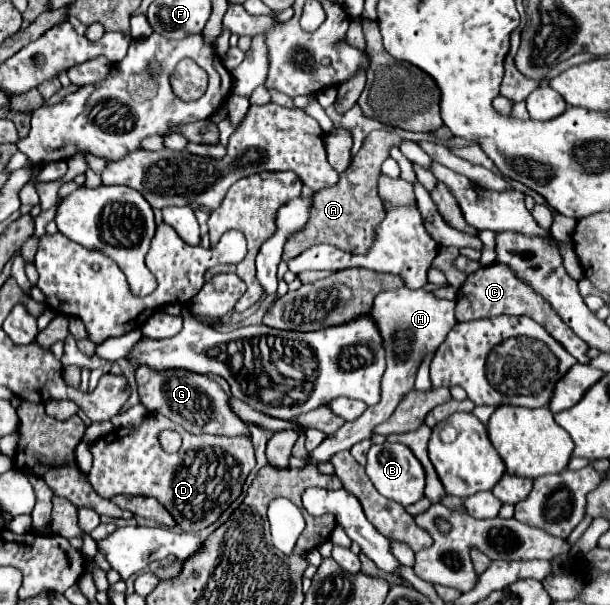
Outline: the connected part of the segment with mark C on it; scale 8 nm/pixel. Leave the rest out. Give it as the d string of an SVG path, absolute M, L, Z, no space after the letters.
M492 263L488 267L480 267L478 271L470 273L466 277L464 285L458 289L458 295L456 295L456 319L460 323L466 323L466 321L484 319L484 317L496 317L496 315L502 315L502 313L532 317L550 335L554 335L554 339L558 343L562 343L562 347L572 357L576 357L580 363L588 363L588 357L586 357L588 345L584 345L584 341L562 321L562 317L558 313L554 313L552 305L544 297L540 297L538 293L532 293L530 285L526 285L524 281L520 281L508 265L504 265L504 263Z

